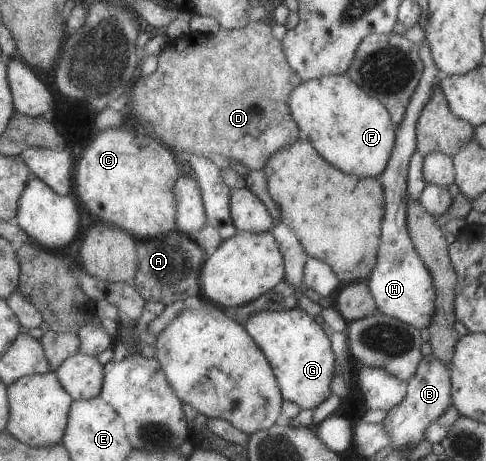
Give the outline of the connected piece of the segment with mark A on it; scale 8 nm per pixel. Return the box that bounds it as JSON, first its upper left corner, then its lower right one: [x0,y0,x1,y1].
[132,231,204,306]

